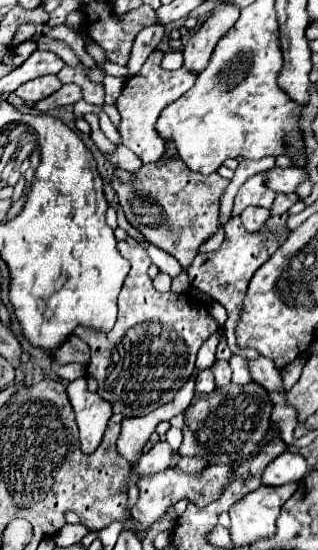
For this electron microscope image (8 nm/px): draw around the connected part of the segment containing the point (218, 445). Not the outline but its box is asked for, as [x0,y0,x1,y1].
[177,381,273,465]

